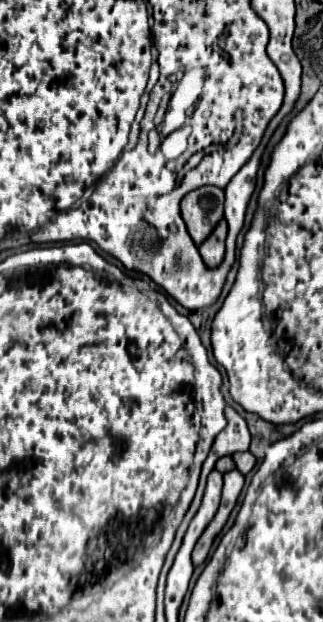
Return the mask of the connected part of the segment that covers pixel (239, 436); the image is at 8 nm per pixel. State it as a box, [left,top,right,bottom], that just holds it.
[212,406,250,452]

